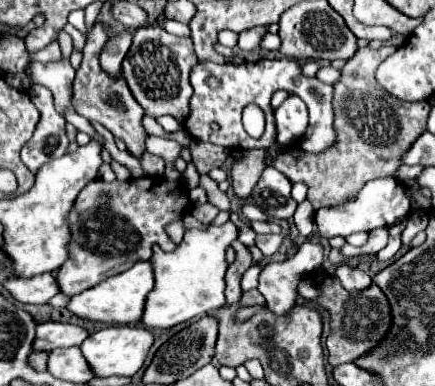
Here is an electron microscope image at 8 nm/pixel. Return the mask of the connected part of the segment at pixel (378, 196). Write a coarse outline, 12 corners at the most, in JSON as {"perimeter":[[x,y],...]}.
{"perimeter":[[374,179],[354,201],[314,213],[322,237],[390,227],[404,189]]}

